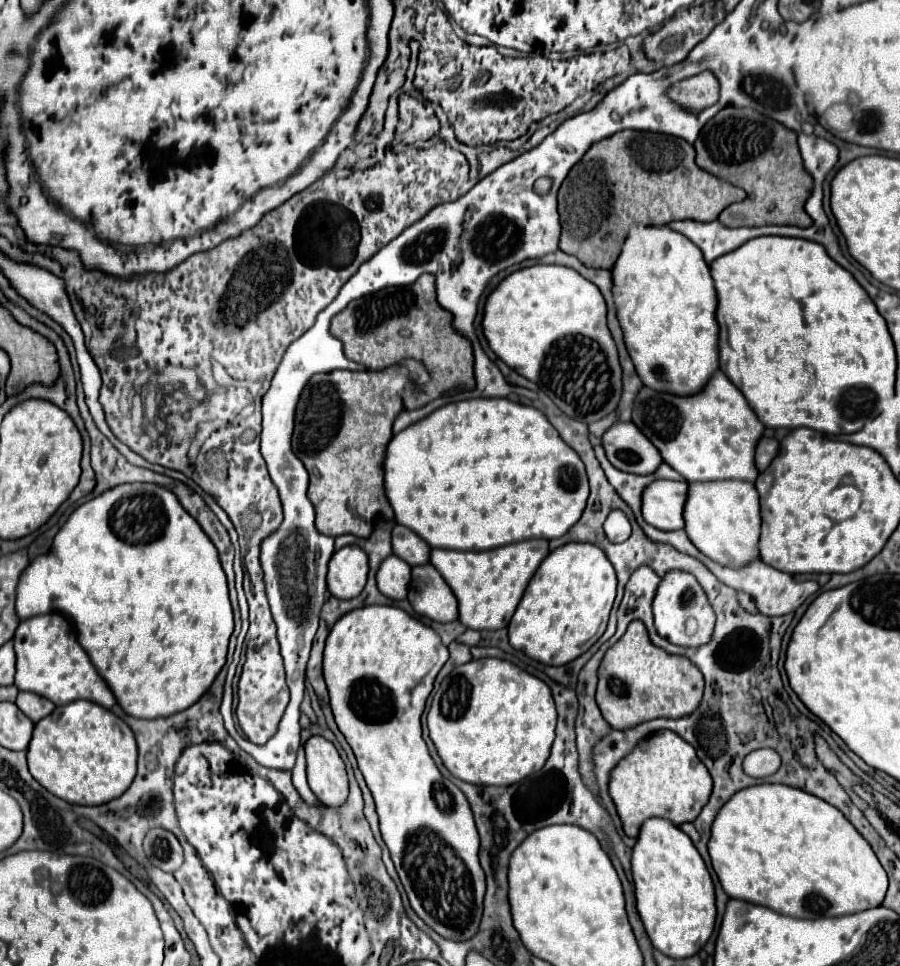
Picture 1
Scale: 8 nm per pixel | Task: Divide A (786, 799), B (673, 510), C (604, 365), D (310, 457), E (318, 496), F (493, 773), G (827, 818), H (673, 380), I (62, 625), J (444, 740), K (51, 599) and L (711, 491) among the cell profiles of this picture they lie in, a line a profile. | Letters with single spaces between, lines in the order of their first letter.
A G
B
C
D E
F J
H
I
K
L

